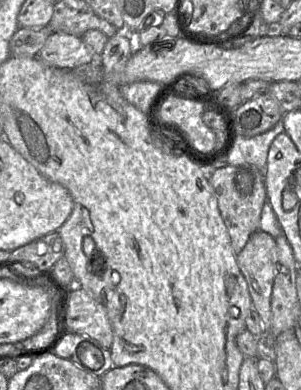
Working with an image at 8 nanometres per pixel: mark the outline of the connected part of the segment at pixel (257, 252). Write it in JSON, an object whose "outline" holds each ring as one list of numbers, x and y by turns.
{"outline":[[261,230,254,232,242,251,236,255,236,260,264,333,271,334,271,294,277,271,275,238]]}

